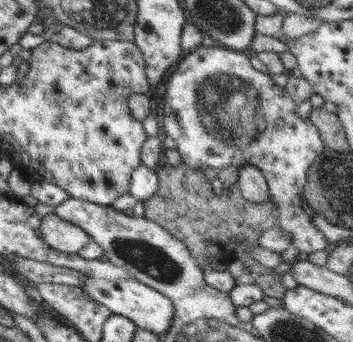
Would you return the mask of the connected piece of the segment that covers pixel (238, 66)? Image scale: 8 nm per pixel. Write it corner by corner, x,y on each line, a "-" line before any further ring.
197,47
195,50
184,53
182,59
177,66
179,68
178,72
173,73
167,82
166,97
167,105
163,117
163,130
165,130
165,136
171,136
173,140
177,143
176,150
181,156
182,162
185,162
189,168
215,168
222,169
227,166
237,166
241,167
255,167
257,170
263,172
265,180
267,180
267,186
269,186
269,194
271,202
275,204
275,226
281,228
282,232
285,232
290,238
290,247
293,247
301,253
314,253
315,251
323,251
329,248
329,244
326,242
326,238
319,229
311,222
311,218
305,211
303,211
303,194
304,186
306,185
306,176
309,167
315,162
317,155
323,152
326,146
323,144
321,137
319,136
319,131
317,127
310,121
310,118
302,118
297,114
297,104
295,100
291,97
291,94
287,92
285,87
278,86
268,72
257,71
251,66
249,62
250,57
243,51
237,51
227,48
209,48
209,47

